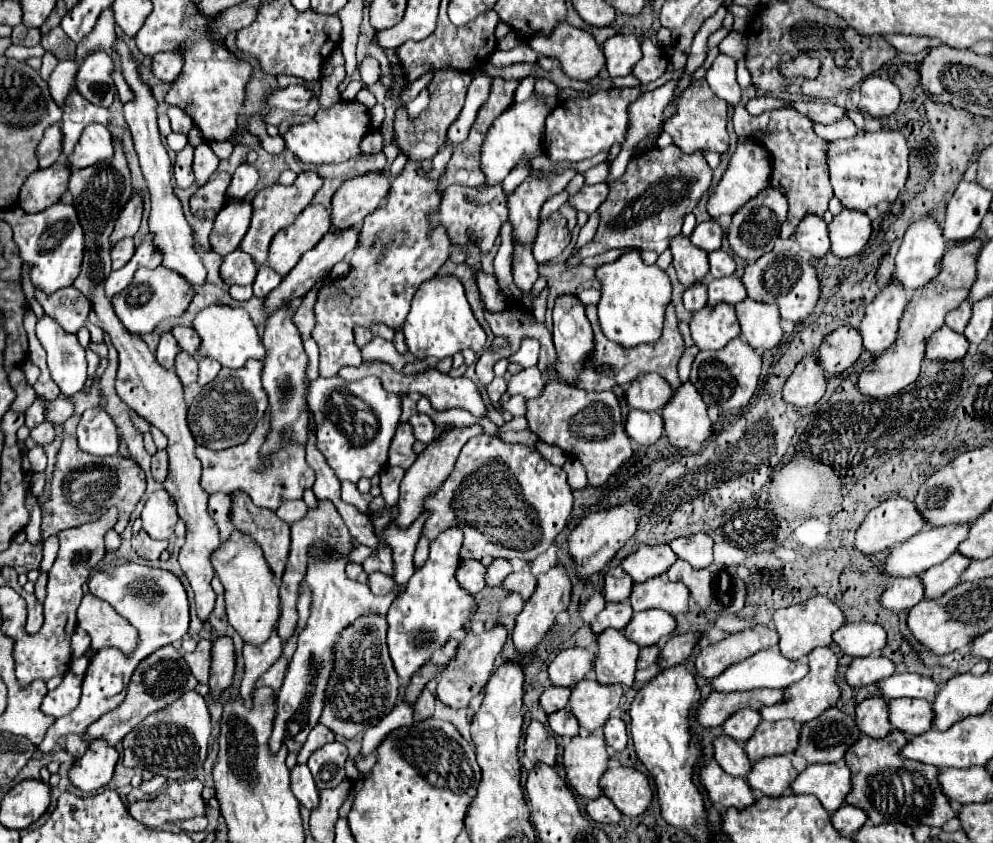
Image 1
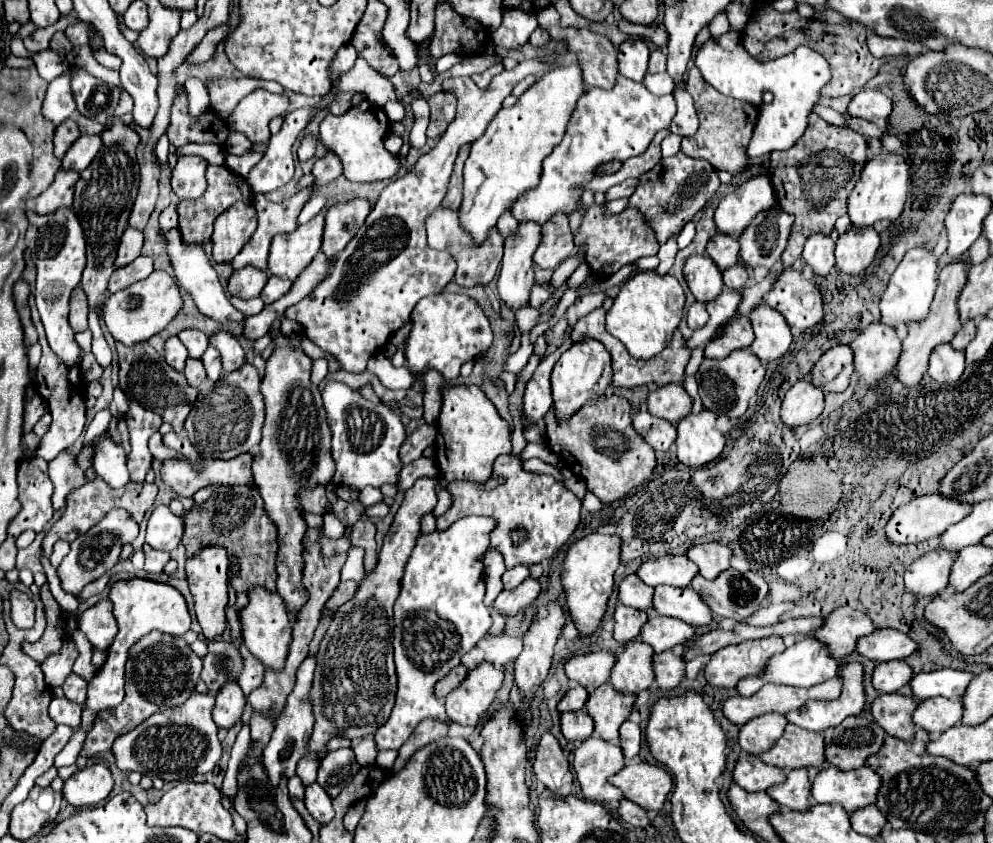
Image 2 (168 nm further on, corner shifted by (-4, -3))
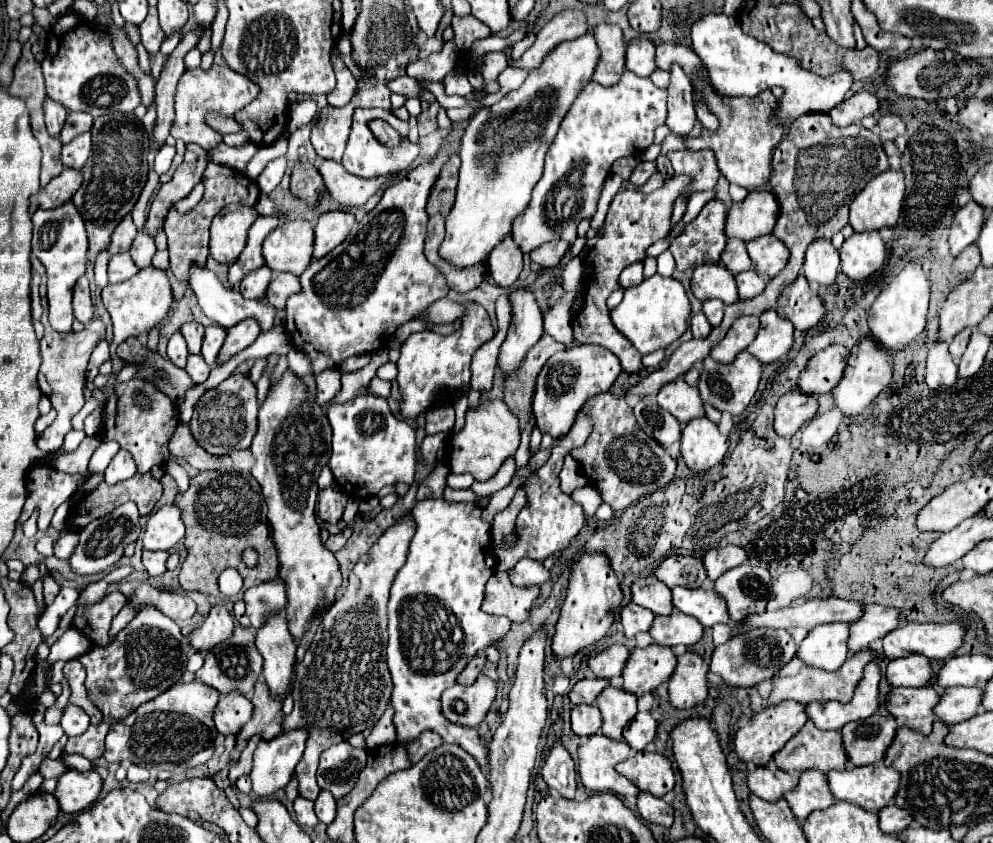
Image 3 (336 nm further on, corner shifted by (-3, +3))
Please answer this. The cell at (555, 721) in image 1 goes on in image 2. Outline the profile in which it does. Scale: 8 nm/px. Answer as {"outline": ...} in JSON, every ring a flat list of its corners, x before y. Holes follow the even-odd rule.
{"outline":[[585,709,561,715,561,733,569,741,585,741,593,733,593,719]]}

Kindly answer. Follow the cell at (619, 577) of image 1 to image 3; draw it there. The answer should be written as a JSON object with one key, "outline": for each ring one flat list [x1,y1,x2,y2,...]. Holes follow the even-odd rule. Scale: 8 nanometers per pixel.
{"outline":[[654,575,640,577,632,583,632,601,650,609,654,615,668,615,674,609,670,589]]}

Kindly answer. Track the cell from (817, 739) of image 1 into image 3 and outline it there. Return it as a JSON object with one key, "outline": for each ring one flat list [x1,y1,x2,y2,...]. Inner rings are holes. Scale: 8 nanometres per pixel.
{"outline":[[876,713,866,721,850,721,840,733,846,749,846,757,852,765,872,765,882,761,888,745,894,739,898,725,890,715]]}

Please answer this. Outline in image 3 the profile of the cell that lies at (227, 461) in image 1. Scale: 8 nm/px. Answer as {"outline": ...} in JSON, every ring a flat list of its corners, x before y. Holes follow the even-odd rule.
{"outline":[[322,489,318,493,318,517,328,523,338,523,346,505,346,493,342,489]]}

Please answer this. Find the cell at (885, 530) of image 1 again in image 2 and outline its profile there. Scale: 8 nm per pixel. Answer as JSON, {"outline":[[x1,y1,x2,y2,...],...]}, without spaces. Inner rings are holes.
{"outline":[[939,493,917,497,917,499,913,499,911,503,899,507,899,509,893,513,893,517,889,519,889,523,887,523,887,527,885,527,887,539,889,539,891,543,897,543,897,545,919,543,919,541,935,539,935,537,943,535,949,525,959,523,961,519,965,519,965,517,971,513,971,509,973,509,971,503,961,503,961,501,957,501,957,499,939,495]]}

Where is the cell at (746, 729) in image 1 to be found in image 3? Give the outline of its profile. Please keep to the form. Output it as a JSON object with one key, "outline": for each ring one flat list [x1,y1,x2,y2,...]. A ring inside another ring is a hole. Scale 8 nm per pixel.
{"outline":[[782,701,776,707,768,707,756,715,752,715,752,719,738,729,736,737,734,737,734,751,736,755,746,761,746,763,754,763,754,765,766,765,772,755,776,751,780,751,788,739,794,737,794,733,808,721,806,713,804,713,804,705,796,703,796,701]]}

